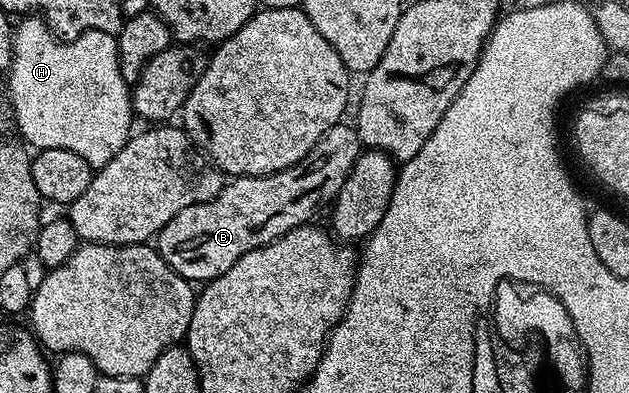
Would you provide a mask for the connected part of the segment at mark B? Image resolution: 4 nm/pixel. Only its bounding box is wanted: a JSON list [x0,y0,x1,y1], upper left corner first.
[155,124,363,284]

